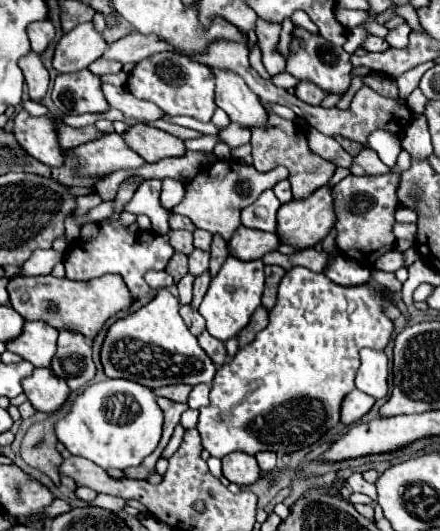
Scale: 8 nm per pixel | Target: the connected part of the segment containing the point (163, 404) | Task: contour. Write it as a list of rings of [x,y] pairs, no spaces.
[[[157,397],[157,405],[161,407],[163,417],[165,417],[165,421],[163,421],[163,437],[169,439],[173,435],[175,425],[179,423],[181,413],[187,409],[187,405],[177,405],[175,401],[169,401],[165,397]]]

